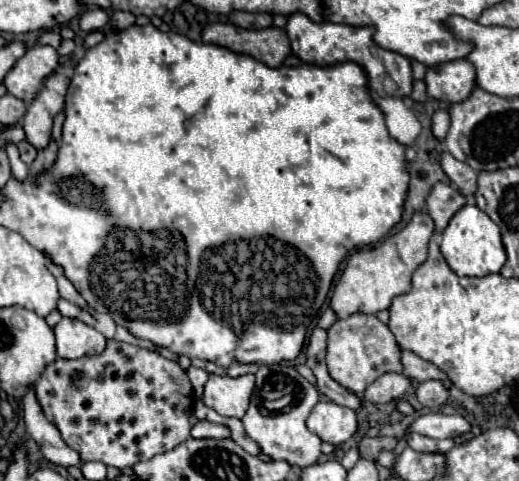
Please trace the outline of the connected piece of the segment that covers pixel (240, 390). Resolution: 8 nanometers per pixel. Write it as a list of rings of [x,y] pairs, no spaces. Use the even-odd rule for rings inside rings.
[[[210,375],[202,401],[206,407],[214,409],[224,417],[242,419],[254,391],[254,375],[228,377],[228,375]]]

